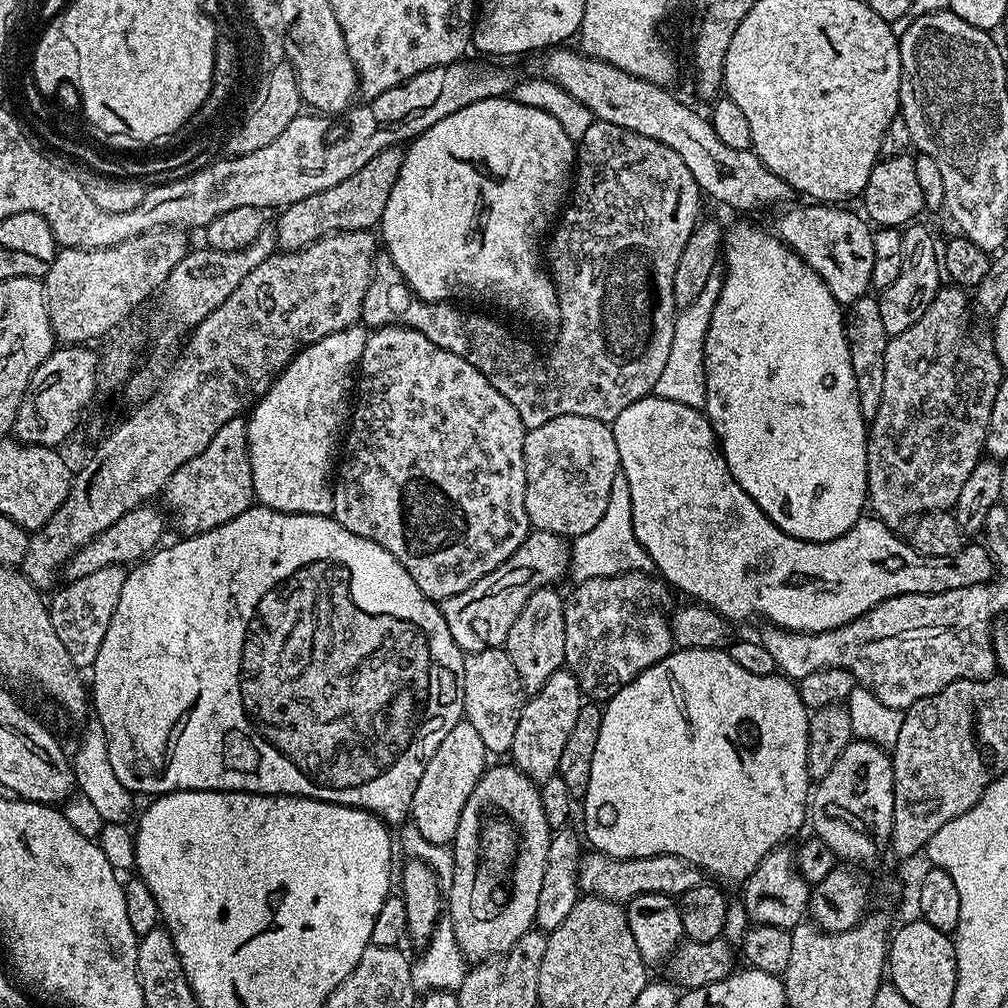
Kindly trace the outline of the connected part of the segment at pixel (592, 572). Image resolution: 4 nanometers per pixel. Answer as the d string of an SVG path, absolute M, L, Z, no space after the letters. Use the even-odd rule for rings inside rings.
M623 473L615 476L610 488L606 511L598 525L593 526L586 534L573 539L569 553L569 573L575 583L582 583L600 577L613 578L630 573L643 572L649 568L650 561L645 550L635 537L631 518L629 483Z

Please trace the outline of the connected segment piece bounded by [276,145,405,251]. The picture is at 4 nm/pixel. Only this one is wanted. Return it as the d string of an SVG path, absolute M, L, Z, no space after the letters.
M397 145L389 146L376 154L364 168L338 182L336 186L287 205L276 225L277 245L285 251L296 251L331 232L353 232L356 229L369 231L379 225L394 182L401 172L404 153Z

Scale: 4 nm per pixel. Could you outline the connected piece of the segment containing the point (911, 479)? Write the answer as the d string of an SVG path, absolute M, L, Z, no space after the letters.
M944 286L941 287L937 292L936 297L930 302L930 306L926 306L926 310L922 314L922 318L918 318L918 322L914 322L914 326L910 326L908 330L902 330L902 334L891 337L889 339L886 350L884 351L884 381L882 382L882 402L878 406L876 411L876 417L870 421L870 427L867 429L868 434L868 504L872 508L875 515L882 521L882 523L893 530L899 529L899 524L903 520L908 520L911 516L914 518L923 517L925 514L929 513L947 513L949 510L955 509L956 503L958 502L958 494L962 494L962 486L966 486L966 478L970 478L970 470L974 470L974 466L986 452L986 445L988 443L988 427L990 426L990 418L992 417L992 411L994 410L994 398L998 394L1001 382L1006 378L1006 368L1005 365L1000 363L1000 358L996 353L996 341L994 339L993 333L991 331L983 332L978 325L972 321L972 312L974 313L973 305L970 303L970 296L965 289L959 286Z

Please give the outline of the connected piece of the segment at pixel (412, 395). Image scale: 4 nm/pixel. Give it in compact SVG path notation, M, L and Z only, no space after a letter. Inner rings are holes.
M401 323L385 324L369 331L368 341L362 350L362 358L358 365L358 379L354 384L354 407L350 412L350 427L342 444L344 461L339 461L338 475L332 489L332 516L346 530L358 534L362 538L372 540L382 546L402 567L414 578L418 590L429 600L443 602L454 594L462 594L474 582L478 582L486 574L490 574L522 542L530 531L526 514L526 462L524 461L524 437L526 429L516 407L510 403L480 371L470 362L458 358L458 354L438 347L426 334Z

